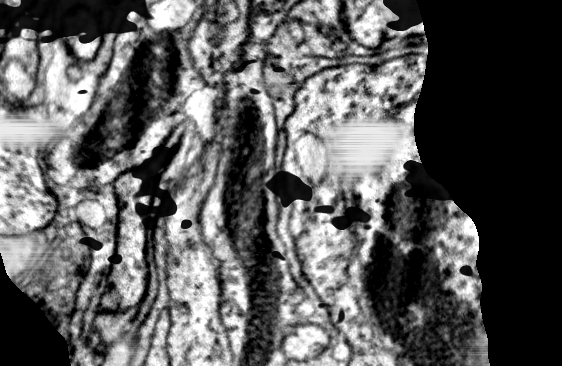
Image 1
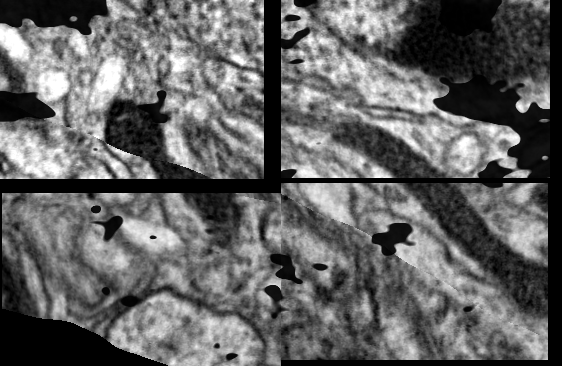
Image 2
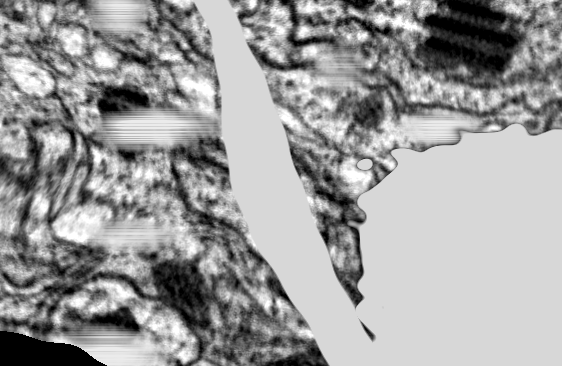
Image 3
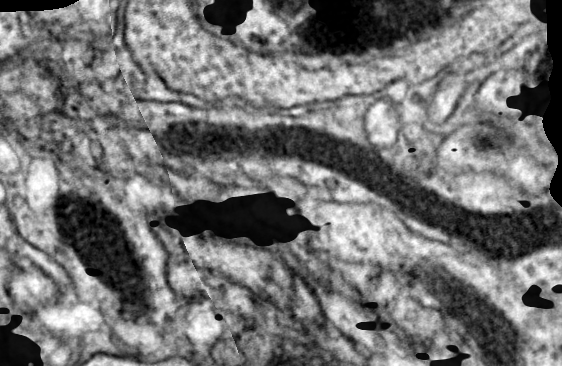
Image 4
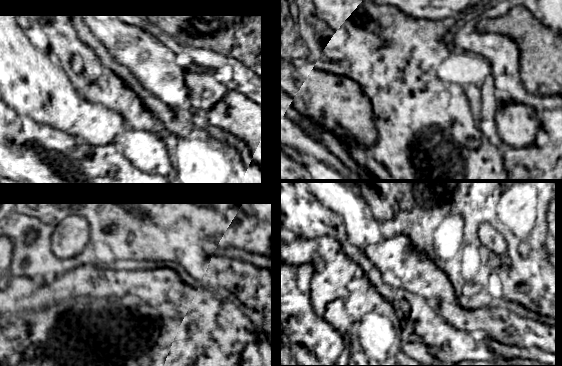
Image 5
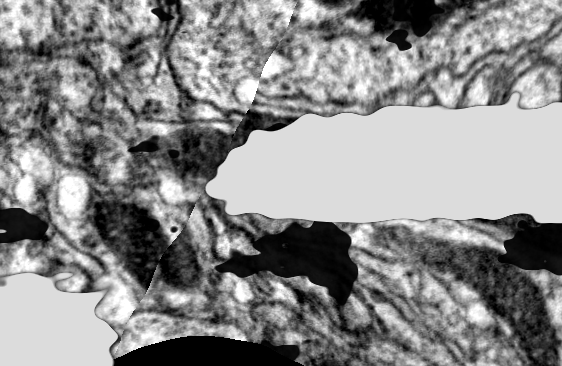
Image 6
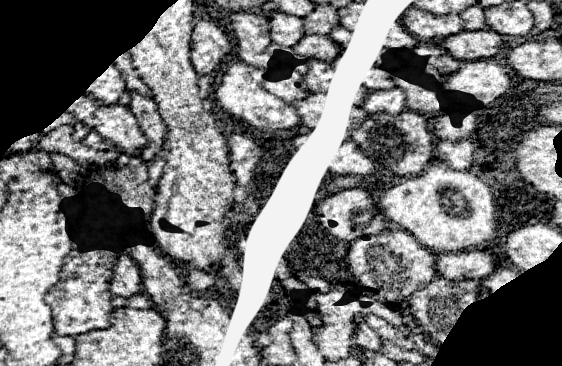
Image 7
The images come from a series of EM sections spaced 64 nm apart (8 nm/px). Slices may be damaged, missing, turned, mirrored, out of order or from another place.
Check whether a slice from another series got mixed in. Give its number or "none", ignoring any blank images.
7

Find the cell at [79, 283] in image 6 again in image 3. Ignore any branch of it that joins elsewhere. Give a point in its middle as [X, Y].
[54, 141]

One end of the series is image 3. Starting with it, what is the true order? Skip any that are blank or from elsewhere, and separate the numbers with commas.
3, 5, 2, 4, 1, 6

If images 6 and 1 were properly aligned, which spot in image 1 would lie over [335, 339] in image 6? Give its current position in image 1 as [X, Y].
[70, 318]

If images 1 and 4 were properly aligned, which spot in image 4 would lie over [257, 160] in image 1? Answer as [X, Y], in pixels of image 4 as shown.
[196, 127]

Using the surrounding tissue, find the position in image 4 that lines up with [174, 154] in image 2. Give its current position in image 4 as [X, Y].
[134, 239]

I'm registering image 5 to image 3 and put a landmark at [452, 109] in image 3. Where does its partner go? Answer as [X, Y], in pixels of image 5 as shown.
[113, 269]

